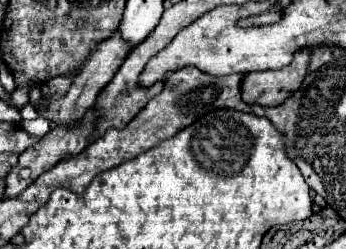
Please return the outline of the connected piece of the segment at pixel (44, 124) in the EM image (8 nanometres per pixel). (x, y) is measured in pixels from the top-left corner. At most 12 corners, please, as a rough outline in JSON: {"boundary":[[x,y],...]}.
{"boundary":[[39,112],[35,120],[23,120],[21,128],[33,136],[45,136],[51,122]]}

